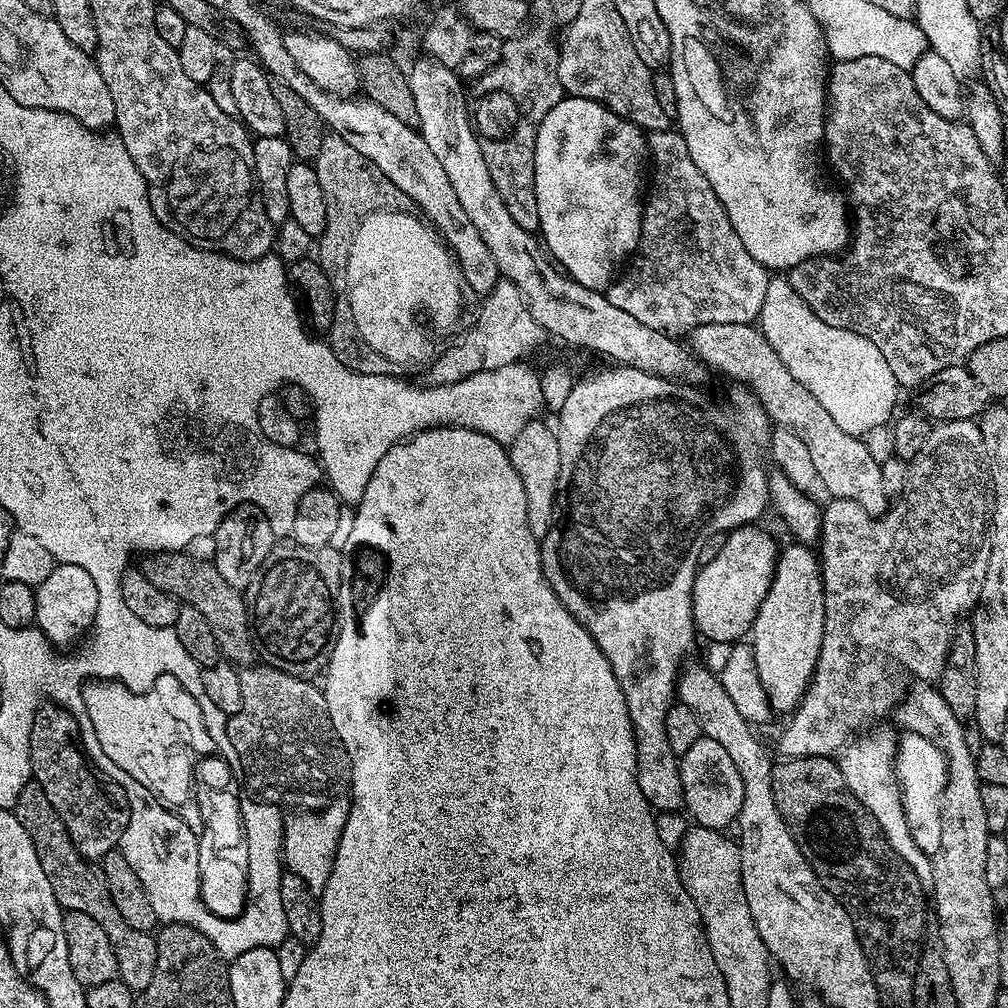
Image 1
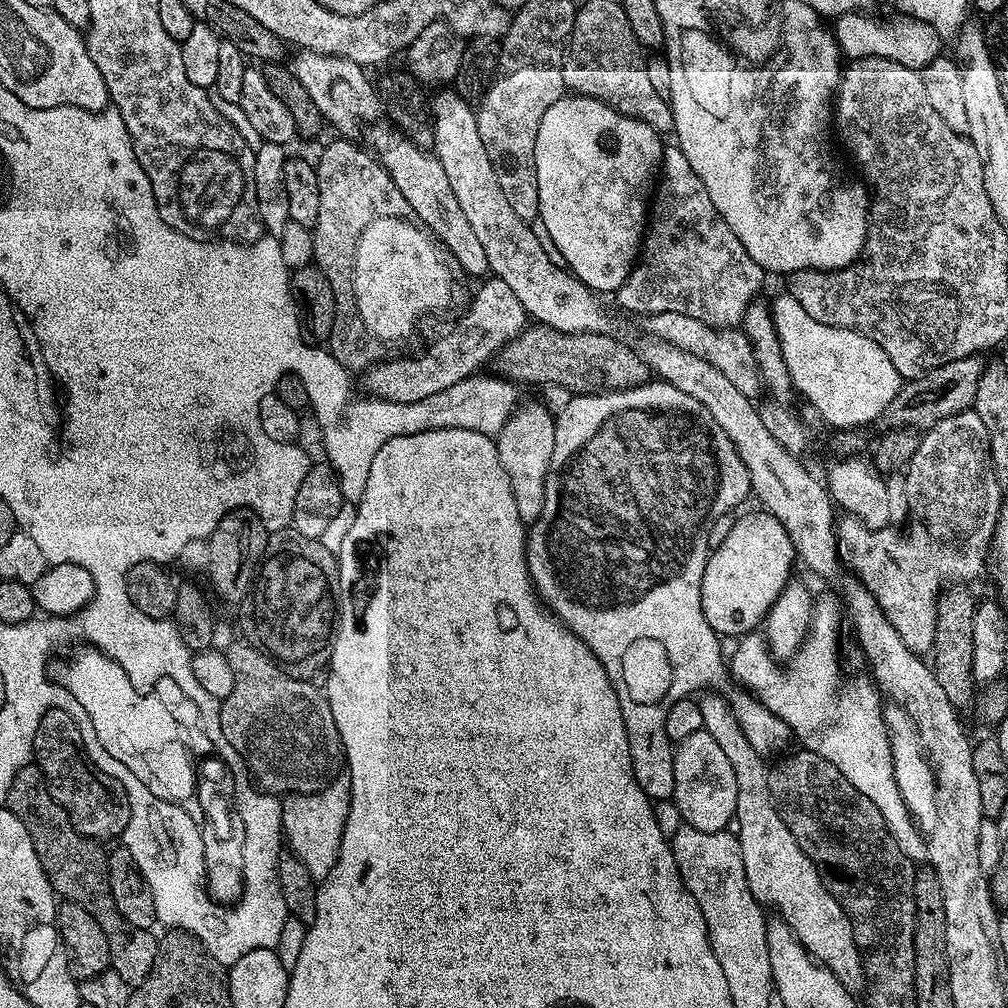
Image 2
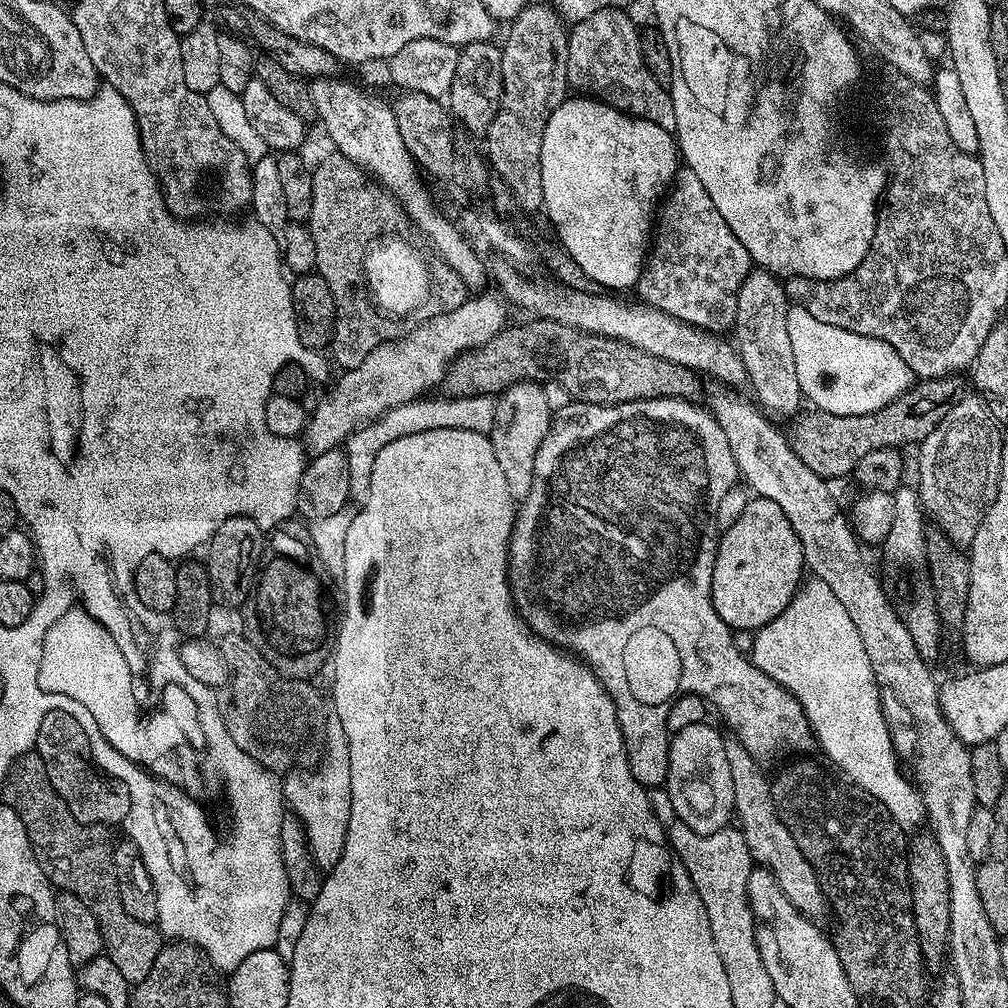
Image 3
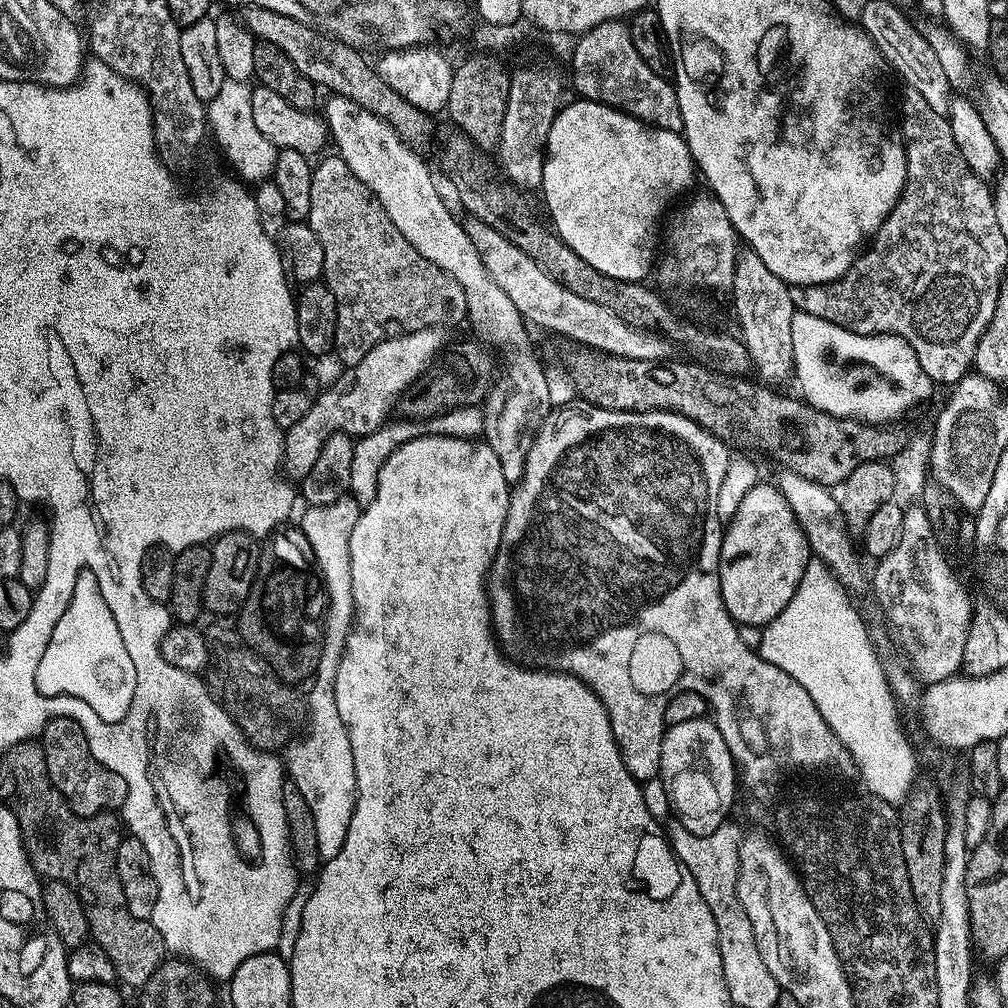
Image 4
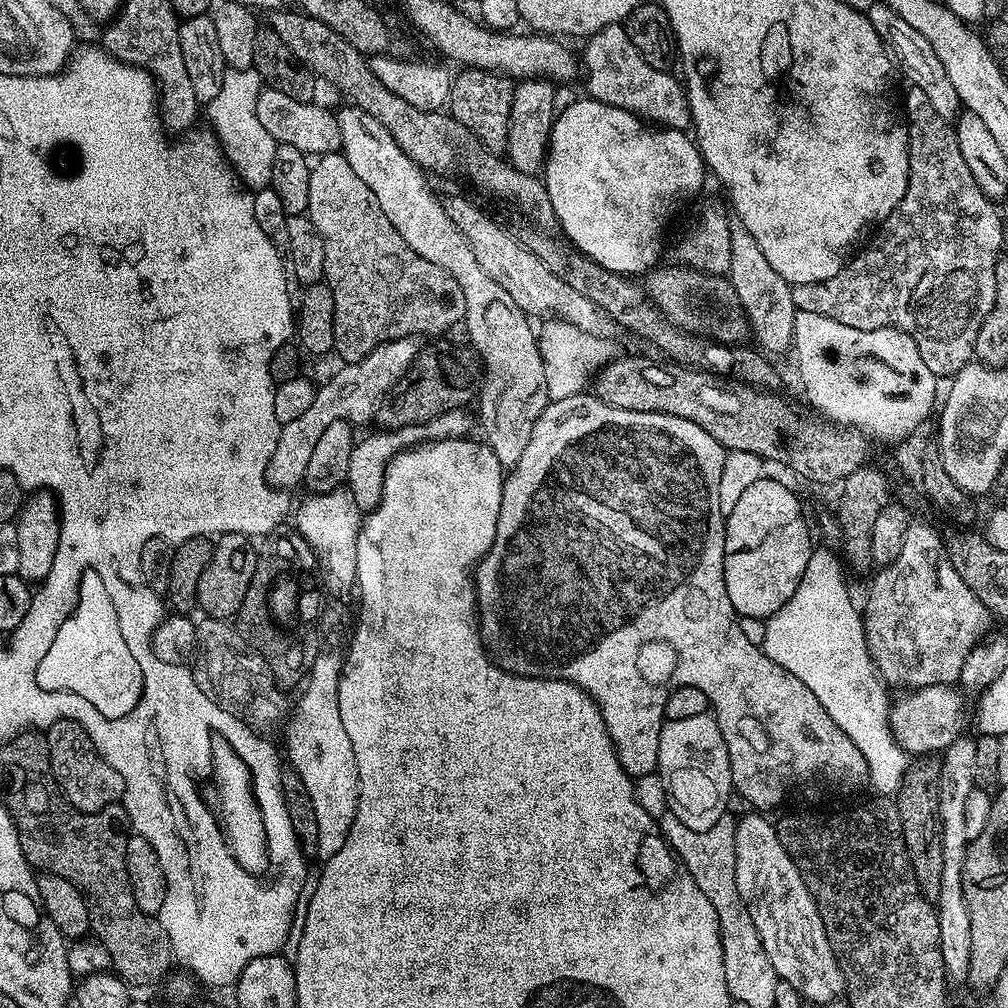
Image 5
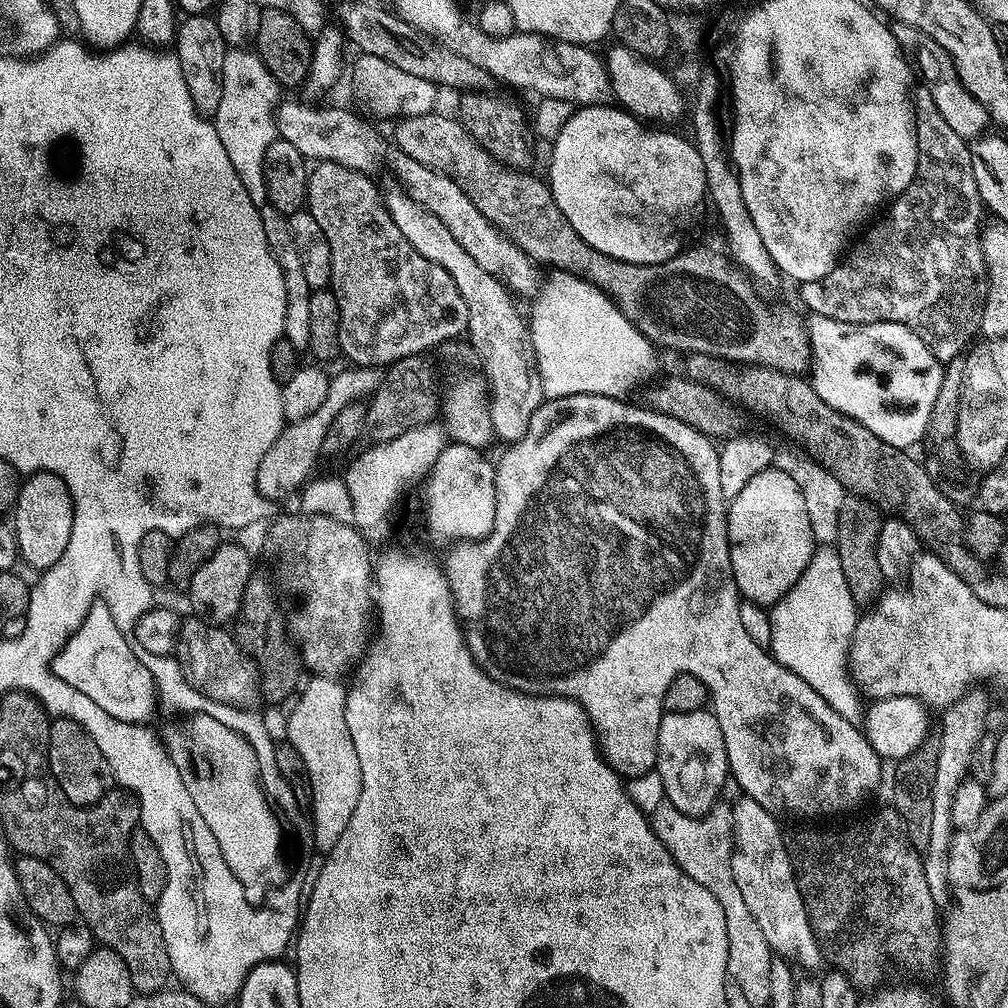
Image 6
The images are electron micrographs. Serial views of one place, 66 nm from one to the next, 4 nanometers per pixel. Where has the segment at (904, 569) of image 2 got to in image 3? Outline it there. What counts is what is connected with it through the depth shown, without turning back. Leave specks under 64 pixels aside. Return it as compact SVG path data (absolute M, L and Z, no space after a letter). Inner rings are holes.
M965 394L958 406L954 406L954 410L950 410L950 414L938 422L935 430L918 448L920 461L916 464L916 476L920 479L920 506L930 517L931 523L941 528L959 546L971 545L998 490L1002 432L995 427L999 428L983 399L976 394Z

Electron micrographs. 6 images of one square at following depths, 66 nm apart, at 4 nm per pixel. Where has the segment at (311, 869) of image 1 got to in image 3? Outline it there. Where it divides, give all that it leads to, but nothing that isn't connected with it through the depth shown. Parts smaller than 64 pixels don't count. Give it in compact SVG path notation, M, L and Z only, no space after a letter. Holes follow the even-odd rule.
M329 719L322 732L324 736L324 757L313 772L292 770L283 777L284 802L291 815L300 819L304 828L304 836L308 839L308 849L321 870L332 868L338 858L342 858L342 850L346 842L346 830L350 826L350 802L352 787L350 786L350 750L346 742L346 734L339 720Z

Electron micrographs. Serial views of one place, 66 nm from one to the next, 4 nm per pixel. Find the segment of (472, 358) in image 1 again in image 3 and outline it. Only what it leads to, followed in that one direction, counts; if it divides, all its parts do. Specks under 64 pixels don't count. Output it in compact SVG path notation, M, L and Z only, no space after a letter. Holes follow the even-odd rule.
M488 290L483 294L465 299L464 305L458 310L441 311L440 316L430 317L425 324L418 325L413 332L406 333L401 340L392 340L389 344L377 343L376 348L370 350L370 354L366 354L366 358L362 358L362 362L358 362L356 368L341 371L336 385L329 390L328 397L316 409L311 409L302 433L303 447L312 456L329 452L331 448L340 448L357 428L373 423L392 408L408 404L411 400L421 399L433 390L439 389L443 385L444 375L463 352L473 352L474 349L481 348L486 342L490 342L490 338L504 331L509 323L508 311L510 311L509 305L495 291Z

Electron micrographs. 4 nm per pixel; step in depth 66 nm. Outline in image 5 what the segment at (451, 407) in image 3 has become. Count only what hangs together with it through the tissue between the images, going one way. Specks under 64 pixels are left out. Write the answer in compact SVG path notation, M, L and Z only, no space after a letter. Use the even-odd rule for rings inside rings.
M464 410L447 412L438 418L434 418L425 424L415 424L405 428L394 428L391 430L377 431L377 436L368 436L364 441L357 443L350 454L350 470L348 478L350 487L356 493L356 501L362 510L371 510L375 508L380 501L382 486L384 485L384 475L388 469L388 464L398 453L406 448L417 444L423 444L430 440L459 440L467 437L468 432L474 428L474 420L468 417L469 413Z

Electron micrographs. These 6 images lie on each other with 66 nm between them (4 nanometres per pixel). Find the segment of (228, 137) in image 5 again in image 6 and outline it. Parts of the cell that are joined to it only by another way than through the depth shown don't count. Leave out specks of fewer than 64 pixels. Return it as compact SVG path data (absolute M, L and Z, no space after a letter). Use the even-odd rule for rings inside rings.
M245 49L225 53L222 97L218 110L212 114L212 121L238 178L246 186L246 192L256 207L267 203L265 154L270 142L277 139L274 111L280 100L279 94L279 84L256 53Z

